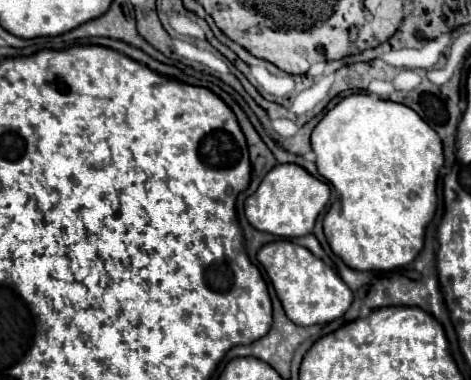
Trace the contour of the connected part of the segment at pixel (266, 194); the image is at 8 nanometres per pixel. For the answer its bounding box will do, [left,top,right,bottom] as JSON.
[245,164,329,238]

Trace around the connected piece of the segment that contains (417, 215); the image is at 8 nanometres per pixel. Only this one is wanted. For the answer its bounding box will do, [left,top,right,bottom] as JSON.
[311,94,443,272]

